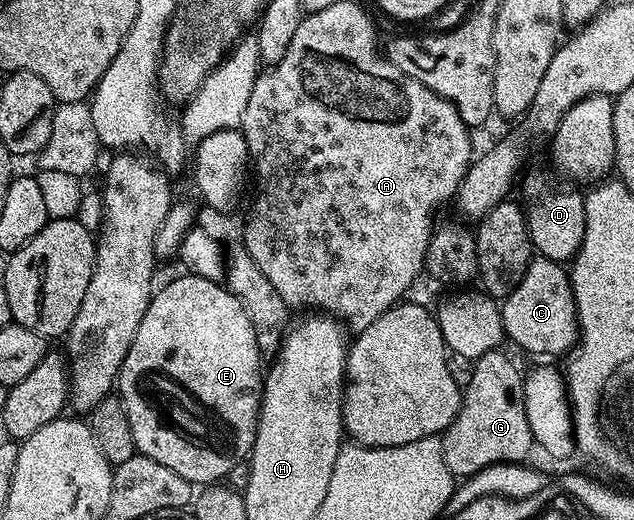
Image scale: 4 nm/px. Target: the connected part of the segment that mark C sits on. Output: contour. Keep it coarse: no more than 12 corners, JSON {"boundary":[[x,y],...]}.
{"boundary":[[531,260],[500,307],[509,343],[565,357],[580,339],[570,273]]}

